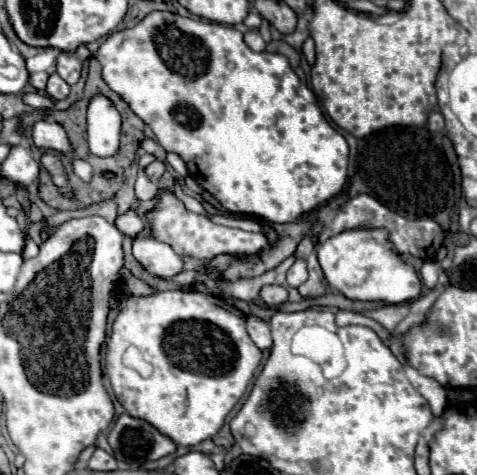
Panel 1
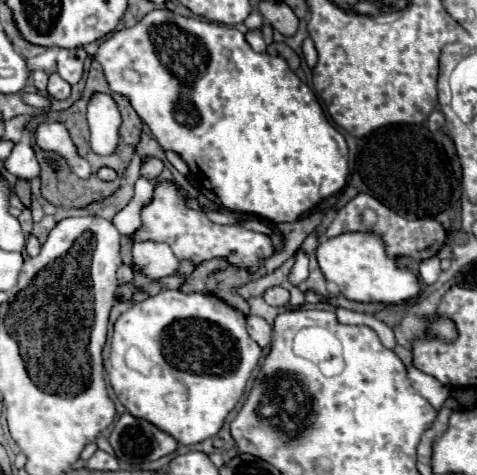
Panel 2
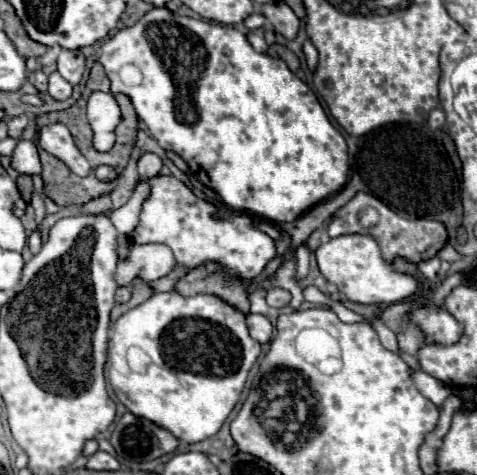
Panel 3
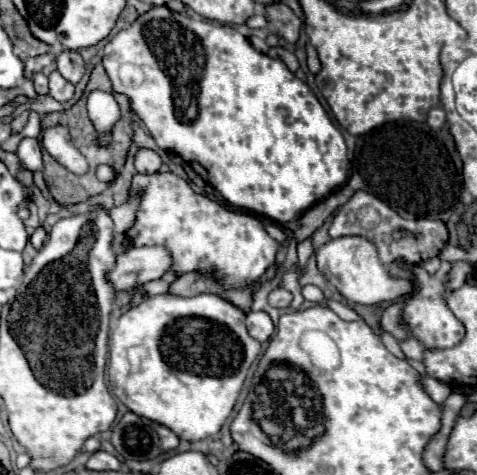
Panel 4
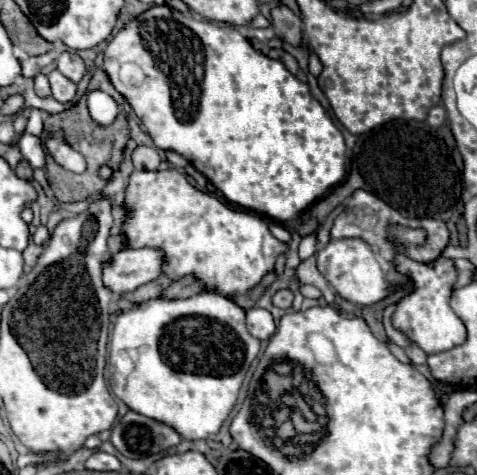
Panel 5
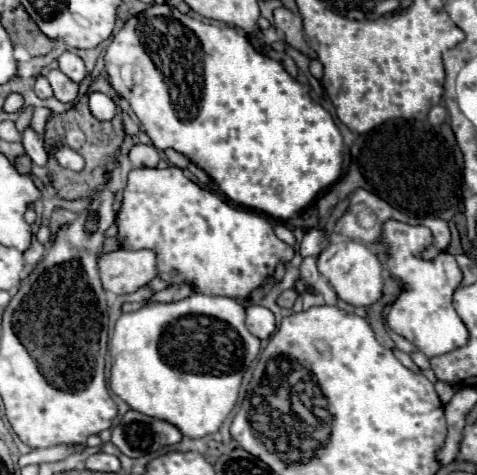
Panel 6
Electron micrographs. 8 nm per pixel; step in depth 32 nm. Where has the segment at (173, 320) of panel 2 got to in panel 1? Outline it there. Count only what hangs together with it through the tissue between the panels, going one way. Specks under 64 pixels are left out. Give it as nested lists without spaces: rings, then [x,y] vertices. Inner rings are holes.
[[[166,290],[166,292],[158,292],[152,296],[132,296],[124,302],[124,310],[118,314],[118,318],[112,324],[112,334],[106,342],[106,376],[112,384],[112,390],[118,398],[118,402],[126,408],[126,412],[130,416],[136,416],[140,420],[148,420],[154,428],[160,428],[160,432],[164,432],[166,436],[172,436],[172,440],[176,440],[176,444],[180,446],[196,446],[202,440],[214,436],[222,426],[224,420],[228,416],[228,412],[236,406],[236,402],[242,398],[242,394],[246,392],[246,386],[254,374],[254,370],[258,368],[262,360],[262,352],[260,348],[250,340],[248,332],[246,332],[246,316],[236,310],[234,306],[226,304],[222,298],[214,296],[214,294],[204,294],[204,292],[182,292],[182,290]]]

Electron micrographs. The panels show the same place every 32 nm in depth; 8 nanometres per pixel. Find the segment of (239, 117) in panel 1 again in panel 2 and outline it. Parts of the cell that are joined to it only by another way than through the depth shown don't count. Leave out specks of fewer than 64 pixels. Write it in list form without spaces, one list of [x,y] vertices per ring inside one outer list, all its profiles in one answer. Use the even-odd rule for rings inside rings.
[[[152,10],[136,26],[122,28],[104,40],[96,60],[104,68],[110,90],[130,100],[158,144],[176,152],[196,180],[220,198],[224,208],[256,214],[272,224],[296,222],[346,186],[346,140],[332,128],[314,92],[288,68],[284,58],[254,52],[236,28],[184,18],[170,10]]]

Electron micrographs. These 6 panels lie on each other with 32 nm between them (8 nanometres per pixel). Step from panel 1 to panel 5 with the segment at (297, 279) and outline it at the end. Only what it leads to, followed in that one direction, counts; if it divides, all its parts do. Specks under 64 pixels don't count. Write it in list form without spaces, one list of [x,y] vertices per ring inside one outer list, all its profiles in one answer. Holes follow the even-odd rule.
[[[312,232],[312,234],[308,234],[308,236],[302,238],[298,254],[300,254],[302,260],[306,260],[306,258],[314,256],[316,252],[318,252],[318,236],[316,236],[316,232]]]

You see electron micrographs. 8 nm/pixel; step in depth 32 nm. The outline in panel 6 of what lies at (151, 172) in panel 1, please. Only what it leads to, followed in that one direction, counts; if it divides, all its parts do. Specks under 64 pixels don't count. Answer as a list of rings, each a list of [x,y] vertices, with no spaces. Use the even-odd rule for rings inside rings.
[[[134,144],[128,156],[130,156],[130,162],[132,162],[134,168],[140,168],[140,166],[154,168],[158,164],[158,160],[160,160],[156,148],[150,146],[150,144]]]

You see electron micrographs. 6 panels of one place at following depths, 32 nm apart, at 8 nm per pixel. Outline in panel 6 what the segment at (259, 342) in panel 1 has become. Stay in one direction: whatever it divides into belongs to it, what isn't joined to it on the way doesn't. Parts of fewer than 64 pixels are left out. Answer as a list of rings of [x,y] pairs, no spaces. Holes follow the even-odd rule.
[[[250,304],[246,306],[246,328],[254,336],[264,340],[264,338],[270,338],[272,332],[276,330],[276,318],[268,308],[260,304]]]

